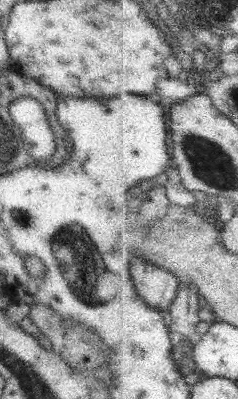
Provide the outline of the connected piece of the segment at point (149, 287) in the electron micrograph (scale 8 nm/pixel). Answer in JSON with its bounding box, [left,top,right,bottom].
[131,256,181,311]

